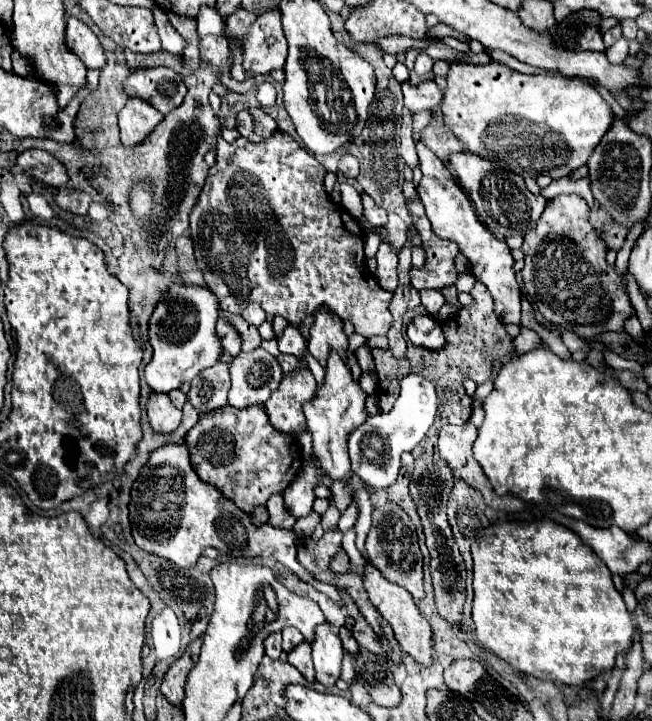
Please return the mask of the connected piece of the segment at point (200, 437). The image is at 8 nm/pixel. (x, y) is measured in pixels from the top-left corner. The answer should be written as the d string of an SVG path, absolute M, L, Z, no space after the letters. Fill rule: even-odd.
M225 405L211 413L201 415L199 423L187 433L185 445L191 453L191 465L199 475L199 479L211 483L245 513L253 511L257 505L265 505L273 493L283 493L291 483L291 479L295 479L295 475L301 469L301 451L295 437L275 431L267 419L263 405L247 409L235 409Z

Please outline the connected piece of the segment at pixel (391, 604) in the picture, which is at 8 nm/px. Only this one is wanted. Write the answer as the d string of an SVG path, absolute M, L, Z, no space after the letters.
M367 565L365 567L365 573L363 573L363 583L365 583L365 589L369 593L369 599L371 603L379 609L379 613L389 621L389 625L393 627L393 633L395 633L395 639L399 641L401 649L411 655L415 661L419 661L421 665L431 665L433 663L433 635L431 635L431 627L427 623L427 619L419 613L413 597L399 585L395 583L389 583L373 565Z

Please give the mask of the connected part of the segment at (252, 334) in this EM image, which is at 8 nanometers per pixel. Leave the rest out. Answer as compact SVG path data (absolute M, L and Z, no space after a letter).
M219 311L219 319L227 319L227 323L231 323L231 327L235 327L241 335L241 349L243 351L253 351L257 347L261 347L261 335L257 331L257 327L251 327L241 315L231 315L229 311Z

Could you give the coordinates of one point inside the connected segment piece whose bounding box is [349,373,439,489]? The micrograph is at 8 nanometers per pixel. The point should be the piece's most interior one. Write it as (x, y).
(375, 448)

